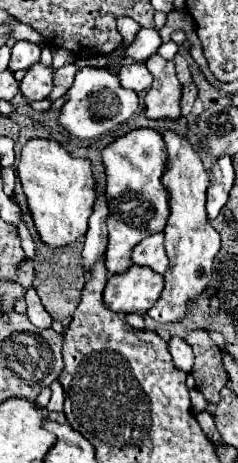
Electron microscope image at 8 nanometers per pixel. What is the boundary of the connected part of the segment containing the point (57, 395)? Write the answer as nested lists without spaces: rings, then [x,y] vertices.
[[[55,381],[50,385],[52,394],[50,401],[46,407],[48,411],[62,412],[64,407],[65,392],[59,381]]]

